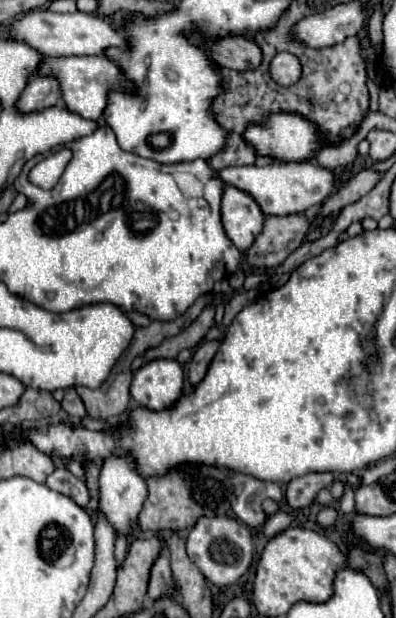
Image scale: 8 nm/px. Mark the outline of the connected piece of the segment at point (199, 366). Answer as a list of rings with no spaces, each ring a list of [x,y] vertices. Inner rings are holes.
[[[213,339],[213,341],[203,341],[203,343],[195,349],[195,353],[193,353],[191,361],[187,363],[187,369],[189,369],[189,381],[191,381],[191,385],[197,385],[197,383],[205,377],[207,367],[209,367],[209,363],[211,363],[213,355],[217,353],[217,349],[219,349],[219,339]]]

